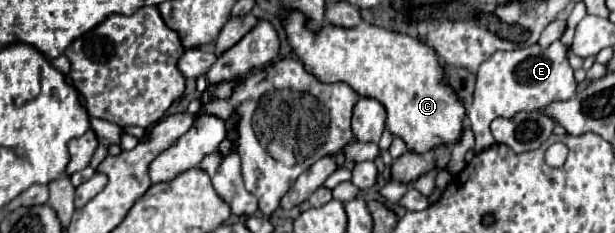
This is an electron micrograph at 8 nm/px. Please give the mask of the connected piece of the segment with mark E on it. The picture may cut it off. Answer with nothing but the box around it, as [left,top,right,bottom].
[467,41,577,153]

